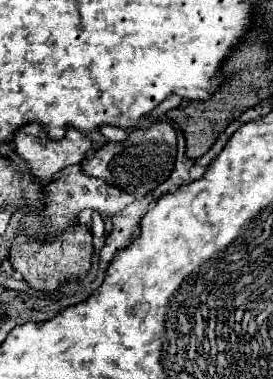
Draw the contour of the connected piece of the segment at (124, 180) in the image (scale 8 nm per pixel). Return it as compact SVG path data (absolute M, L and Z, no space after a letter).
M153 123L147 129L135 129L121 143L105 143L89 159L83 161L83 173L99 177L135 197L143 197L161 185L173 171L177 157L177 131L171 123Z

